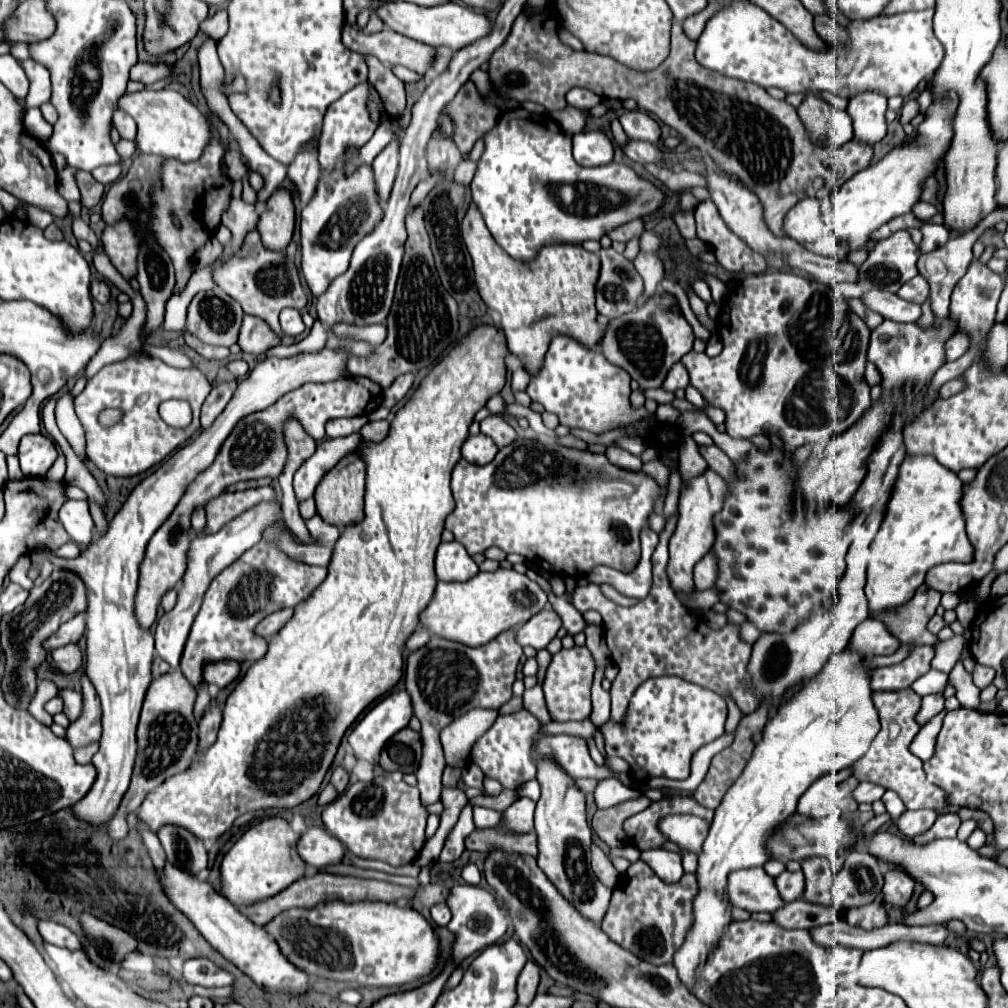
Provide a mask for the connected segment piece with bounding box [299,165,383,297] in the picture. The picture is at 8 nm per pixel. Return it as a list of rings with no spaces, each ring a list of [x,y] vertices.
[[[365,165],[353,175],[345,177],[343,167],[323,175],[319,187],[309,205],[301,211],[301,271],[307,281],[307,287],[315,297],[319,297],[331,279],[347,271],[353,247],[383,215],[379,203],[375,203],[375,183],[371,183],[371,167]]]

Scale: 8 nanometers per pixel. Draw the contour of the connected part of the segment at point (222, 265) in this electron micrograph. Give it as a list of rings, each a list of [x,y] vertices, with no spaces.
[[[255,229],[245,235],[245,241],[235,255],[219,259],[219,263],[213,267],[213,281],[221,291],[235,297],[245,313],[261,317],[279,339],[283,337],[283,331],[279,329],[281,309],[303,309],[307,305],[307,295],[301,287],[295,265],[289,263],[289,259],[283,253],[267,251]]]

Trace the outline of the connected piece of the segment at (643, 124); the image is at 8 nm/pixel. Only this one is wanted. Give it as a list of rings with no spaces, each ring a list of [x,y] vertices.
[[[623,111],[619,115],[619,121],[629,139],[643,139],[649,143],[657,143],[661,135],[657,121],[643,111]]]

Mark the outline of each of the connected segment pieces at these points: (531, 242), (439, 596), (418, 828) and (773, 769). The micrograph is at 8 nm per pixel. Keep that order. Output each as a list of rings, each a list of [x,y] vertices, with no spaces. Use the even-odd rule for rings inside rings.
[[[521,107],[505,111],[499,117],[497,125],[483,135],[483,141],[485,141],[485,151],[477,163],[477,171],[471,181],[471,203],[483,215],[483,221],[491,231],[493,239],[499,243],[499,247],[521,263],[531,263],[537,257],[537,253],[547,245],[567,245],[567,243],[579,245],[587,239],[599,241],[611,227],[619,227],[619,223],[627,223],[635,217],[645,217],[647,213],[655,211],[663,201],[663,193],[653,183],[637,177],[637,173],[627,165],[609,163],[601,165],[599,169],[585,169],[577,165],[571,155],[571,139],[565,137],[559,123],[553,121],[549,115],[529,113]],[[561,183],[569,185],[589,183],[593,187],[599,187],[603,189],[605,201],[599,201],[599,211],[595,213],[585,213],[585,215],[567,213],[559,207],[553,195],[557,191],[557,185]]]
[[[497,569],[493,573],[479,571],[465,583],[437,583],[435,595],[423,611],[421,623],[437,637],[447,637],[463,645],[485,645],[499,633],[527,623],[547,603],[547,593],[525,575],[513,569]]]
[[[381,775],[381,777],[375,777],[373,781],[369,781],[369,783],[361,783],[361,781],[357,781],[357,783],[353,783],[351,787],[347,787],[345,789],[345,793],[341,793],[335,801],[331,801],[325,809],[323,809],[323,823],[325,823],[325,829],[333,835],[333,837],[337,837],[341,843],[345,843],[345,847],[353,853],[353,855],[357,855],[357,857],[363,857],[363,859],[379,859],[379,861],[385,861],[385,863],[389,863],[389,865],[395,865],[395,867],[399,867],[399,865],[407,865],[407,863],[411,863],[413,859],[415,859],[415,855],[419,855],[419,851],[421,851],[421,847],[423,847],[423,843],[425,843],[425,823],[427,823],[427,809],[421,805],[421,801],[419,801],[419,789],[417,787],[411,787],[411,785],[407,785],[405,781],[399,781],[399,783],[395,783],[393,779],[383,779],[385,775]]]
[[[849,651],[833,655],[823,671],[811,677],[803,689],[767,721],[763,739],[755,745],[745,771],[715,809],[715,819],[699,853],[699,891],[693,899],[693,925],[673,957],[679,981],[689,991],[697,985],[699,967],[721,943],[729,923],[733,921],[729,911],[731,903],[727,899],[729,873],[765,865],[771,859],[767,849],[769,839],[787,817],[791,817],[799,797],[809,789],[809,785],[825,773],[837,773],[853,765],[877,737],[881,729],[879,715],[871,701],[869,669],[857,665],[861,659],[863,655]]]

